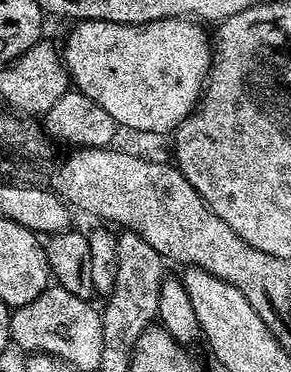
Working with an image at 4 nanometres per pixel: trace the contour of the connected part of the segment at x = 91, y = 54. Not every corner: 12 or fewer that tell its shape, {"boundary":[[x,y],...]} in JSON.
{"boundary":[[197,20],[79,21],[77,92],[123,130],[169,134],[198,108]]}

